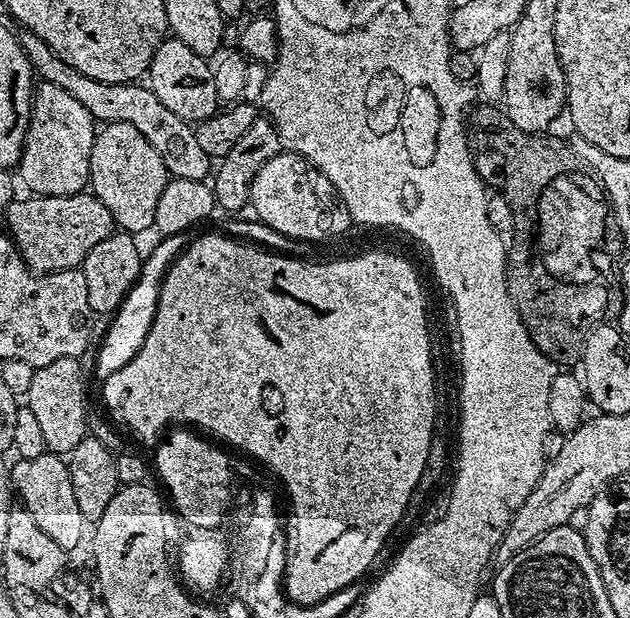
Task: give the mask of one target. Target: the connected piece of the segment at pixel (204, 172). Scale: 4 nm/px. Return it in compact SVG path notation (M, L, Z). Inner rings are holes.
M22 29L19 37L23 52L33 66L34 75L40 81L55 84L58 88L63 88L63 92L75 96L75 100L79 100L79 104L83 104L83 108L87 108L87 112L91 112L91 116L98 123L122 122L131 124L131 128L143 132L143 136L147 136L147 144L155 148L159 160L163 160L167 172L173 178L205 180L210 177L211 159L207 156L207 152L203 152L203 148L199 148L193 126L184 118L175 116L171 108L166 108L148 85L137 82L111 84L91 80L91 76L83 76L83 72L71 68L71 64L64 62L49 45L39 40L39 36L35 36L30 30Z

